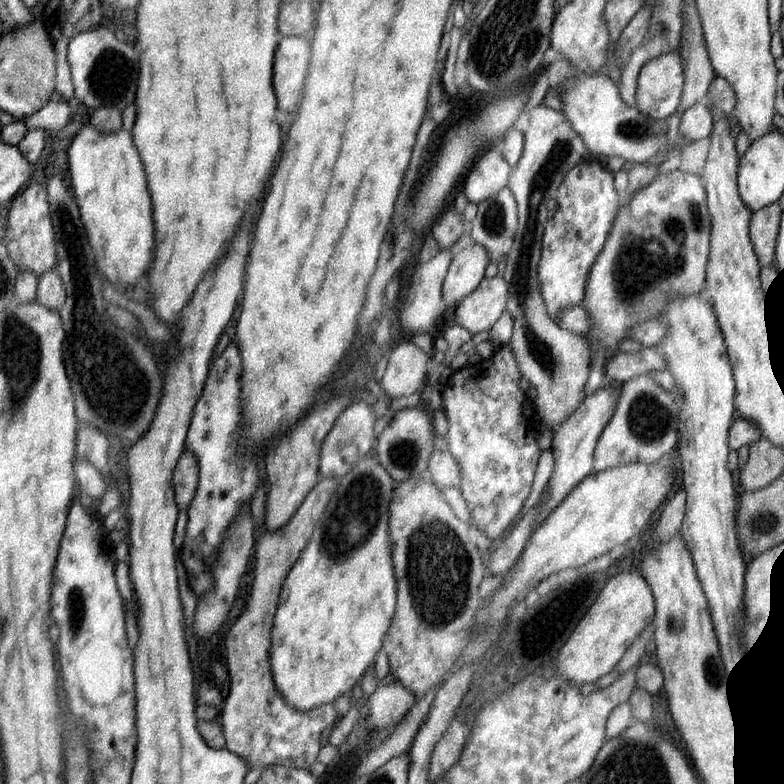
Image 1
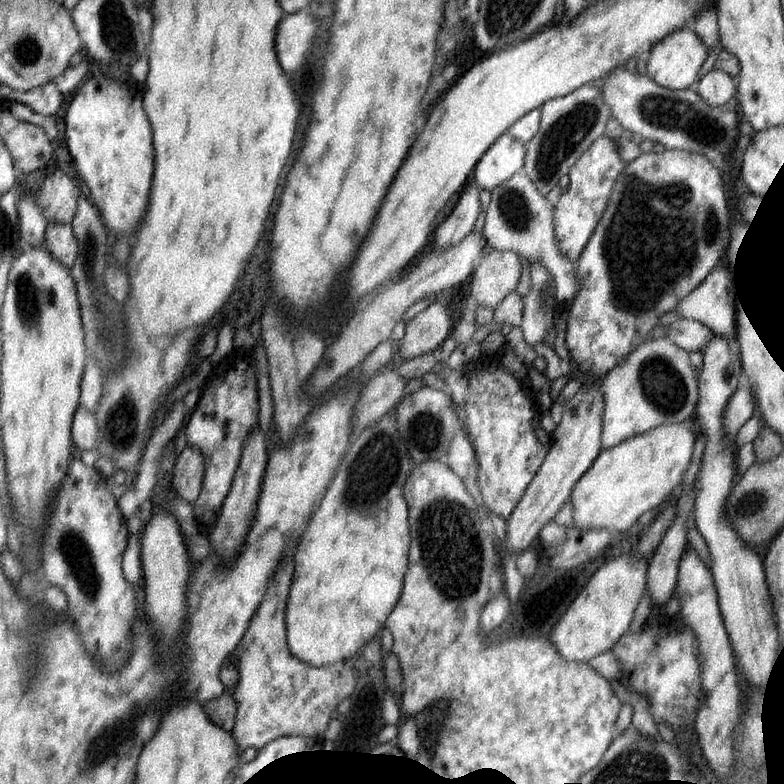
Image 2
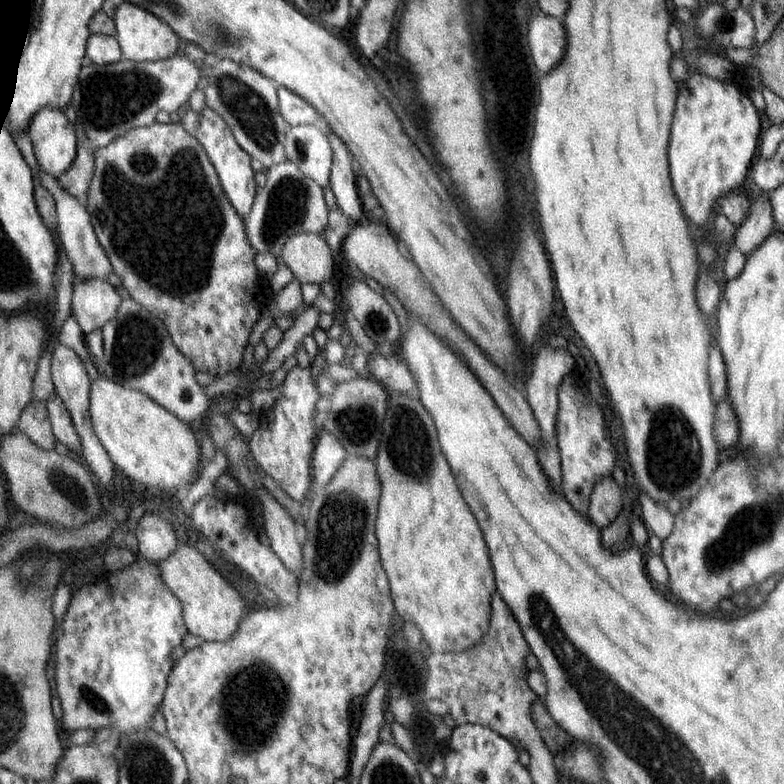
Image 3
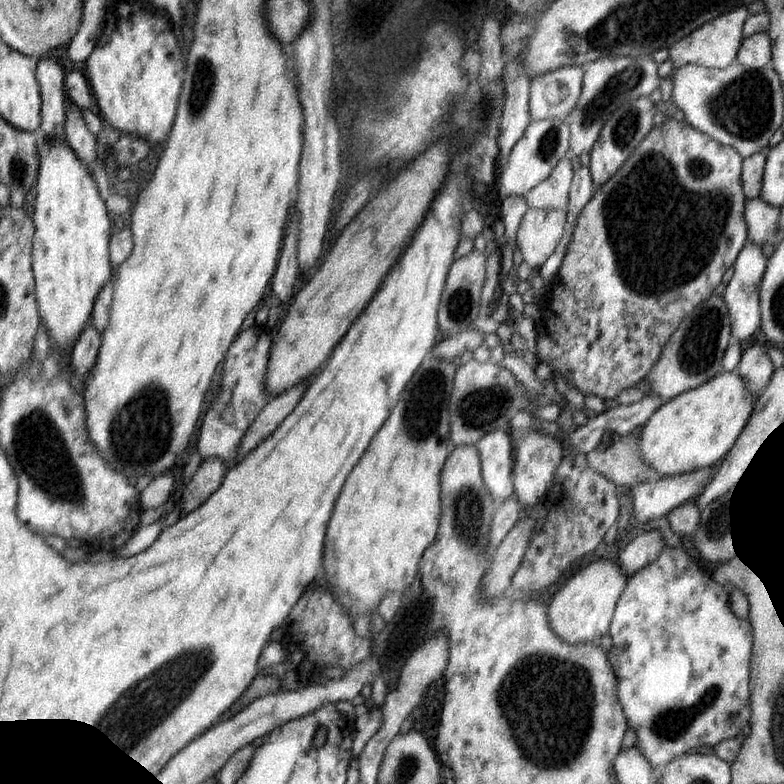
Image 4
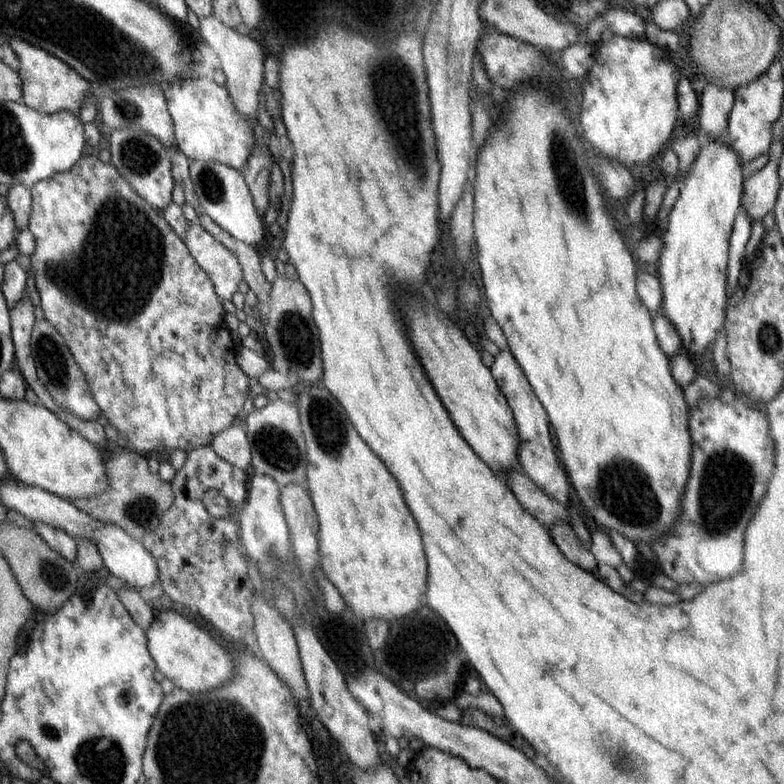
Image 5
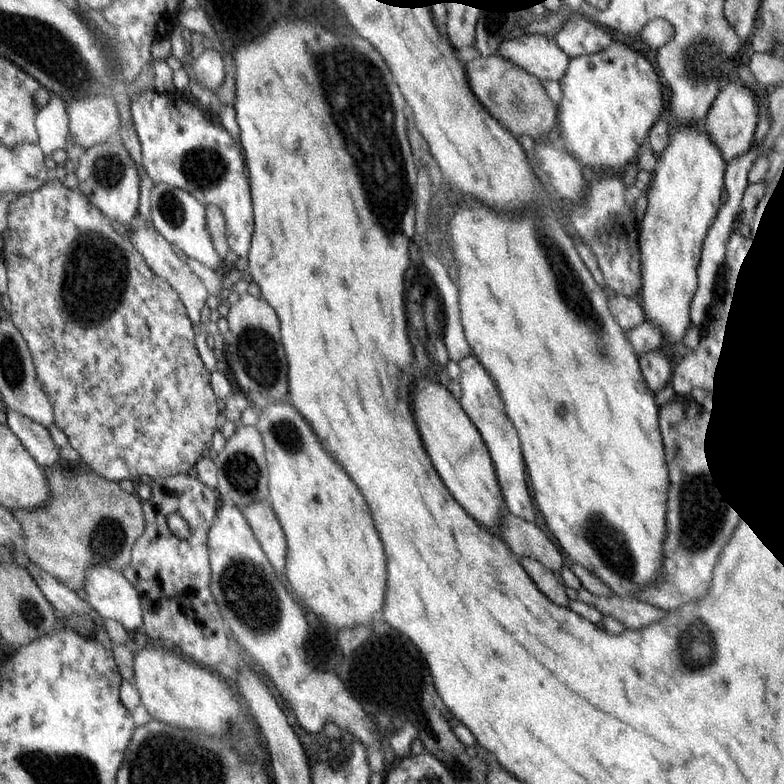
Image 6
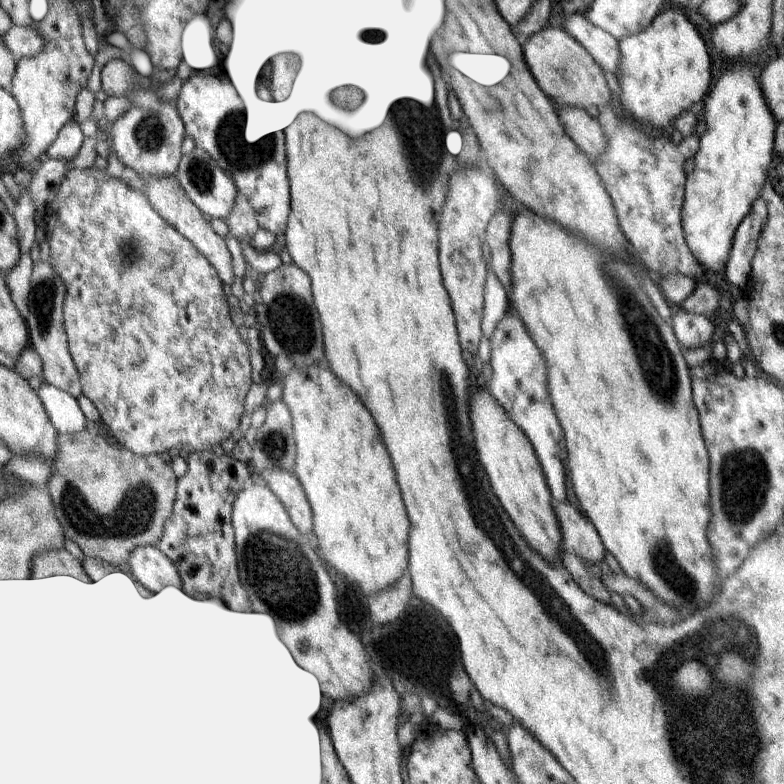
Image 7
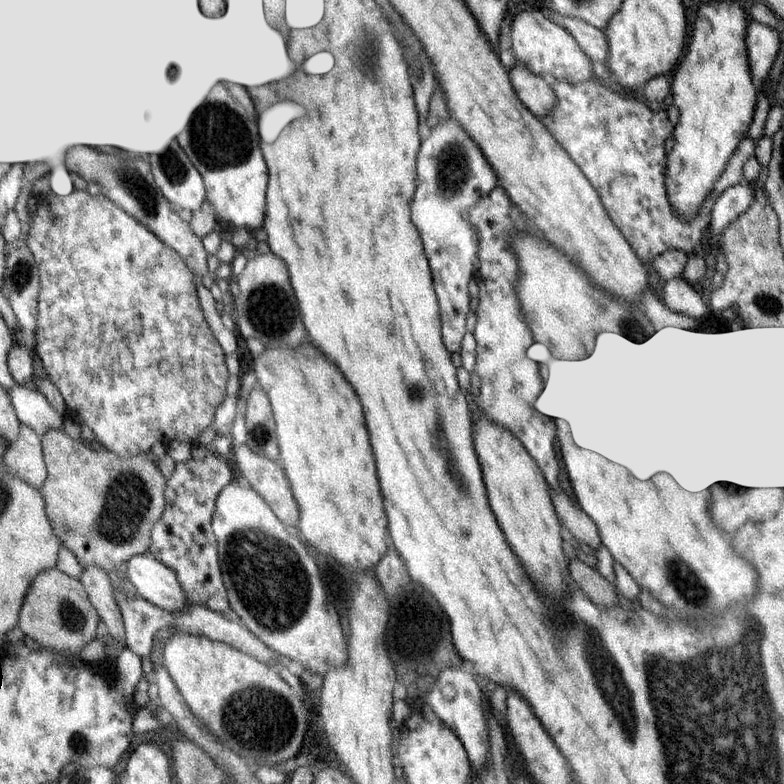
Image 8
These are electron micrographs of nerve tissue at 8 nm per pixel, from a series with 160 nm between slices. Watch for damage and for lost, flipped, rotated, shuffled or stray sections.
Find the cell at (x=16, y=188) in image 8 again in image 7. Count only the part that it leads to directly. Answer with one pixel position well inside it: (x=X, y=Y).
(x=24, y=218)

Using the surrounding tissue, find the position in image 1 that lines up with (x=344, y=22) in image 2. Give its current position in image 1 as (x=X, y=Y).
(x=335, y=47)

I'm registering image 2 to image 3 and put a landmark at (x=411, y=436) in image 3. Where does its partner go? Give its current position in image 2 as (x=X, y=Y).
(x=385, y=442)

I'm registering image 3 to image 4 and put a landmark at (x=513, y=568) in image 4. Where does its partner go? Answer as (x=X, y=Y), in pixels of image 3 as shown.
(x=295, y=577)

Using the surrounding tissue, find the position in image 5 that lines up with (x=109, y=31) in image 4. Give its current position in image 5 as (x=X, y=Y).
(x=660, y=78)

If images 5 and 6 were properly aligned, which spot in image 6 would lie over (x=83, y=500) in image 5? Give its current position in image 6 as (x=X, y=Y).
(x=55, y=526)

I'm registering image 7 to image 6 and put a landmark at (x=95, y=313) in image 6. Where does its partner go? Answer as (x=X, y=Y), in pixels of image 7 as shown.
(x=134, y=286)

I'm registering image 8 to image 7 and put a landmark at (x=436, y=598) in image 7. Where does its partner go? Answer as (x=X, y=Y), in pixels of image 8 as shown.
(x=428, y=589)

